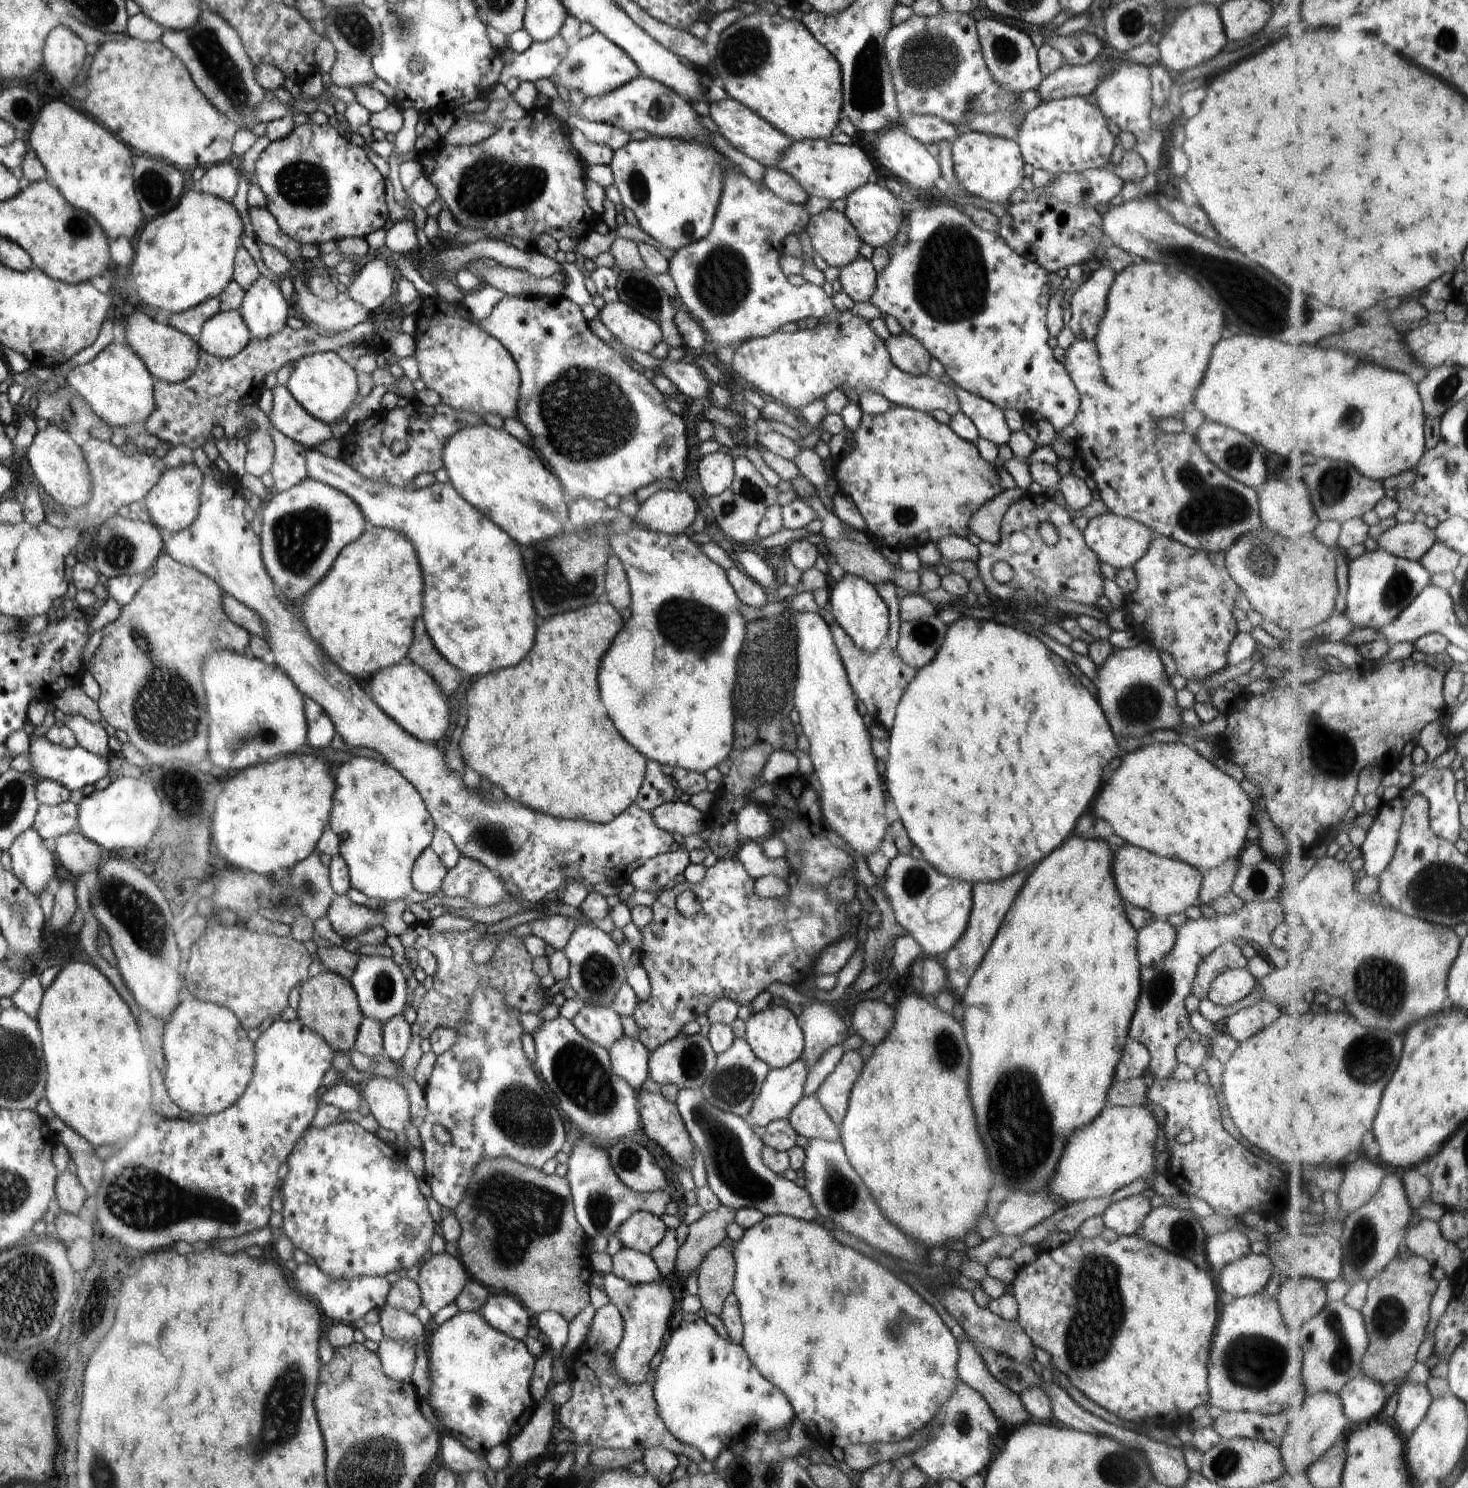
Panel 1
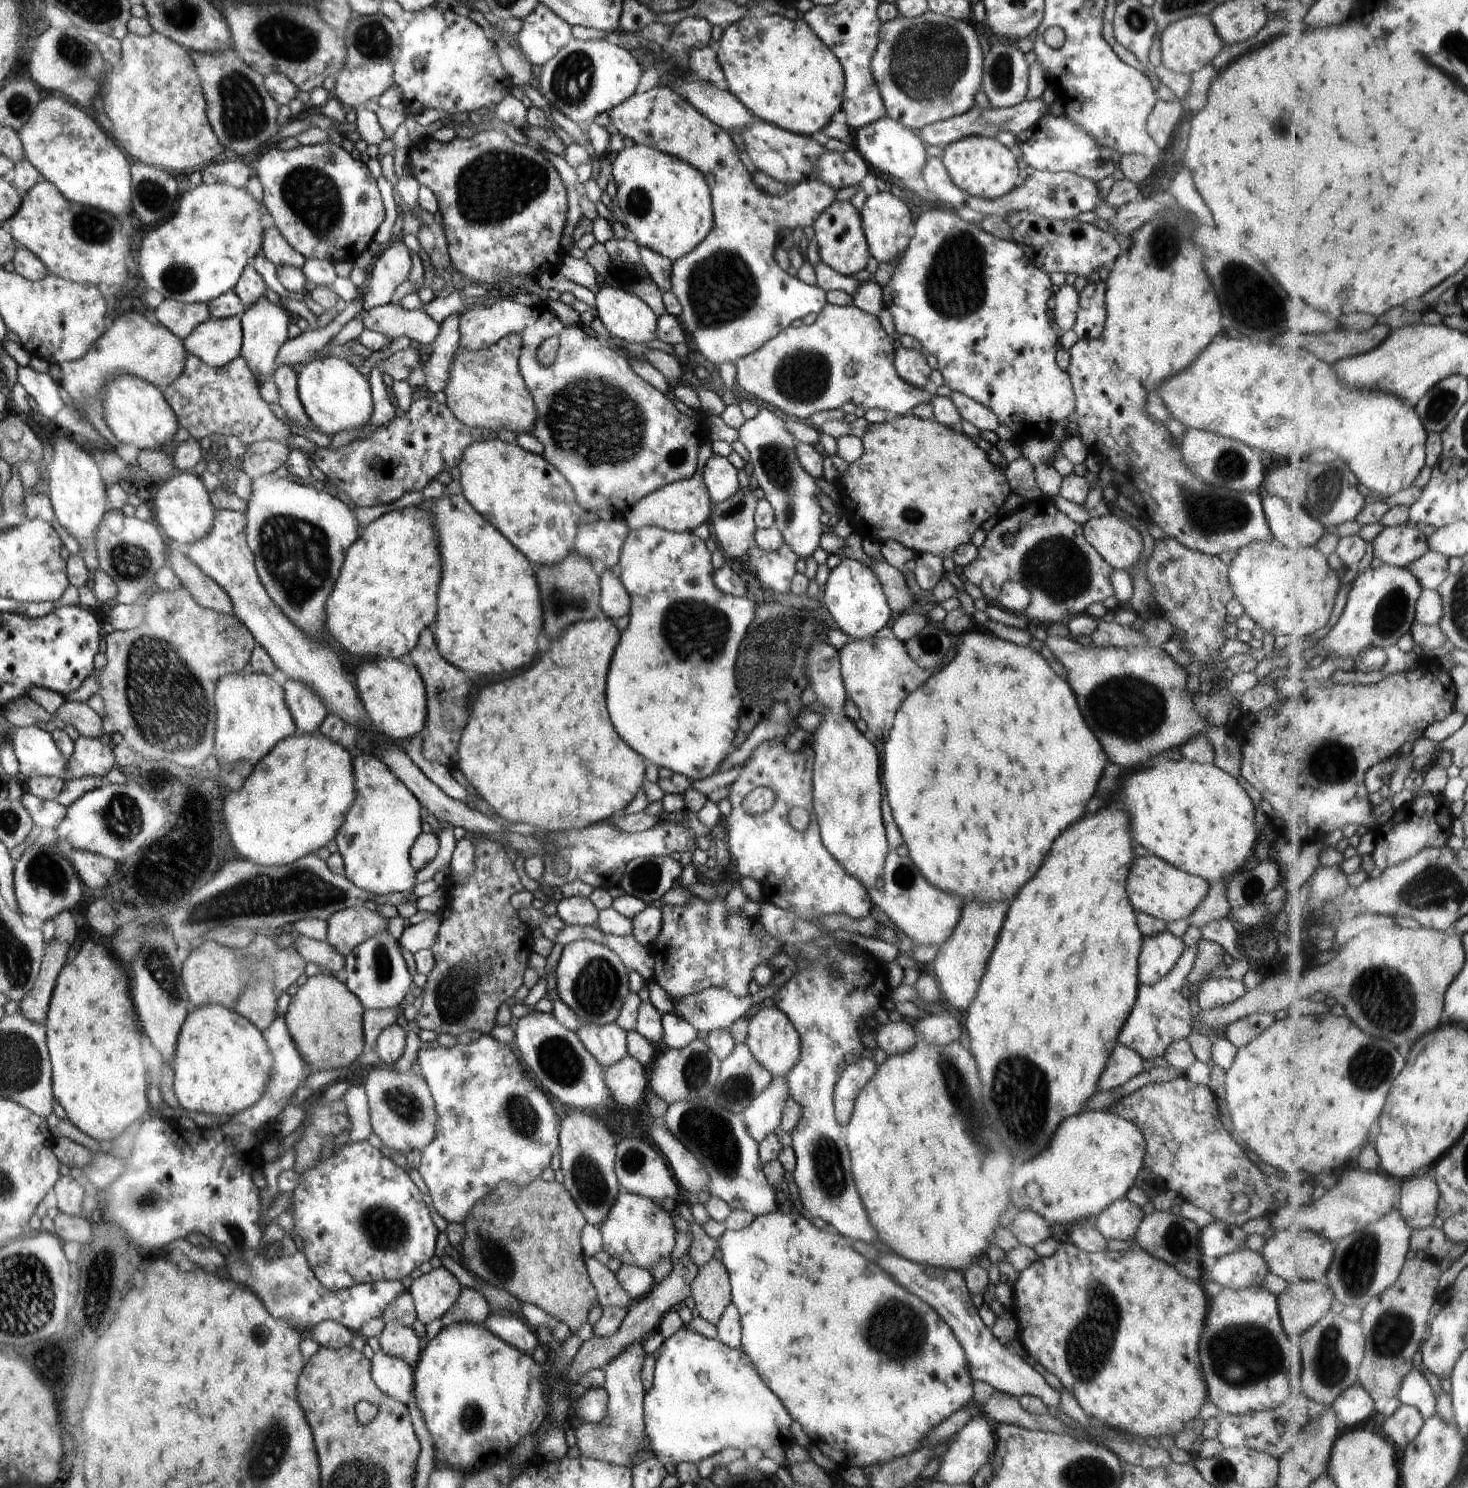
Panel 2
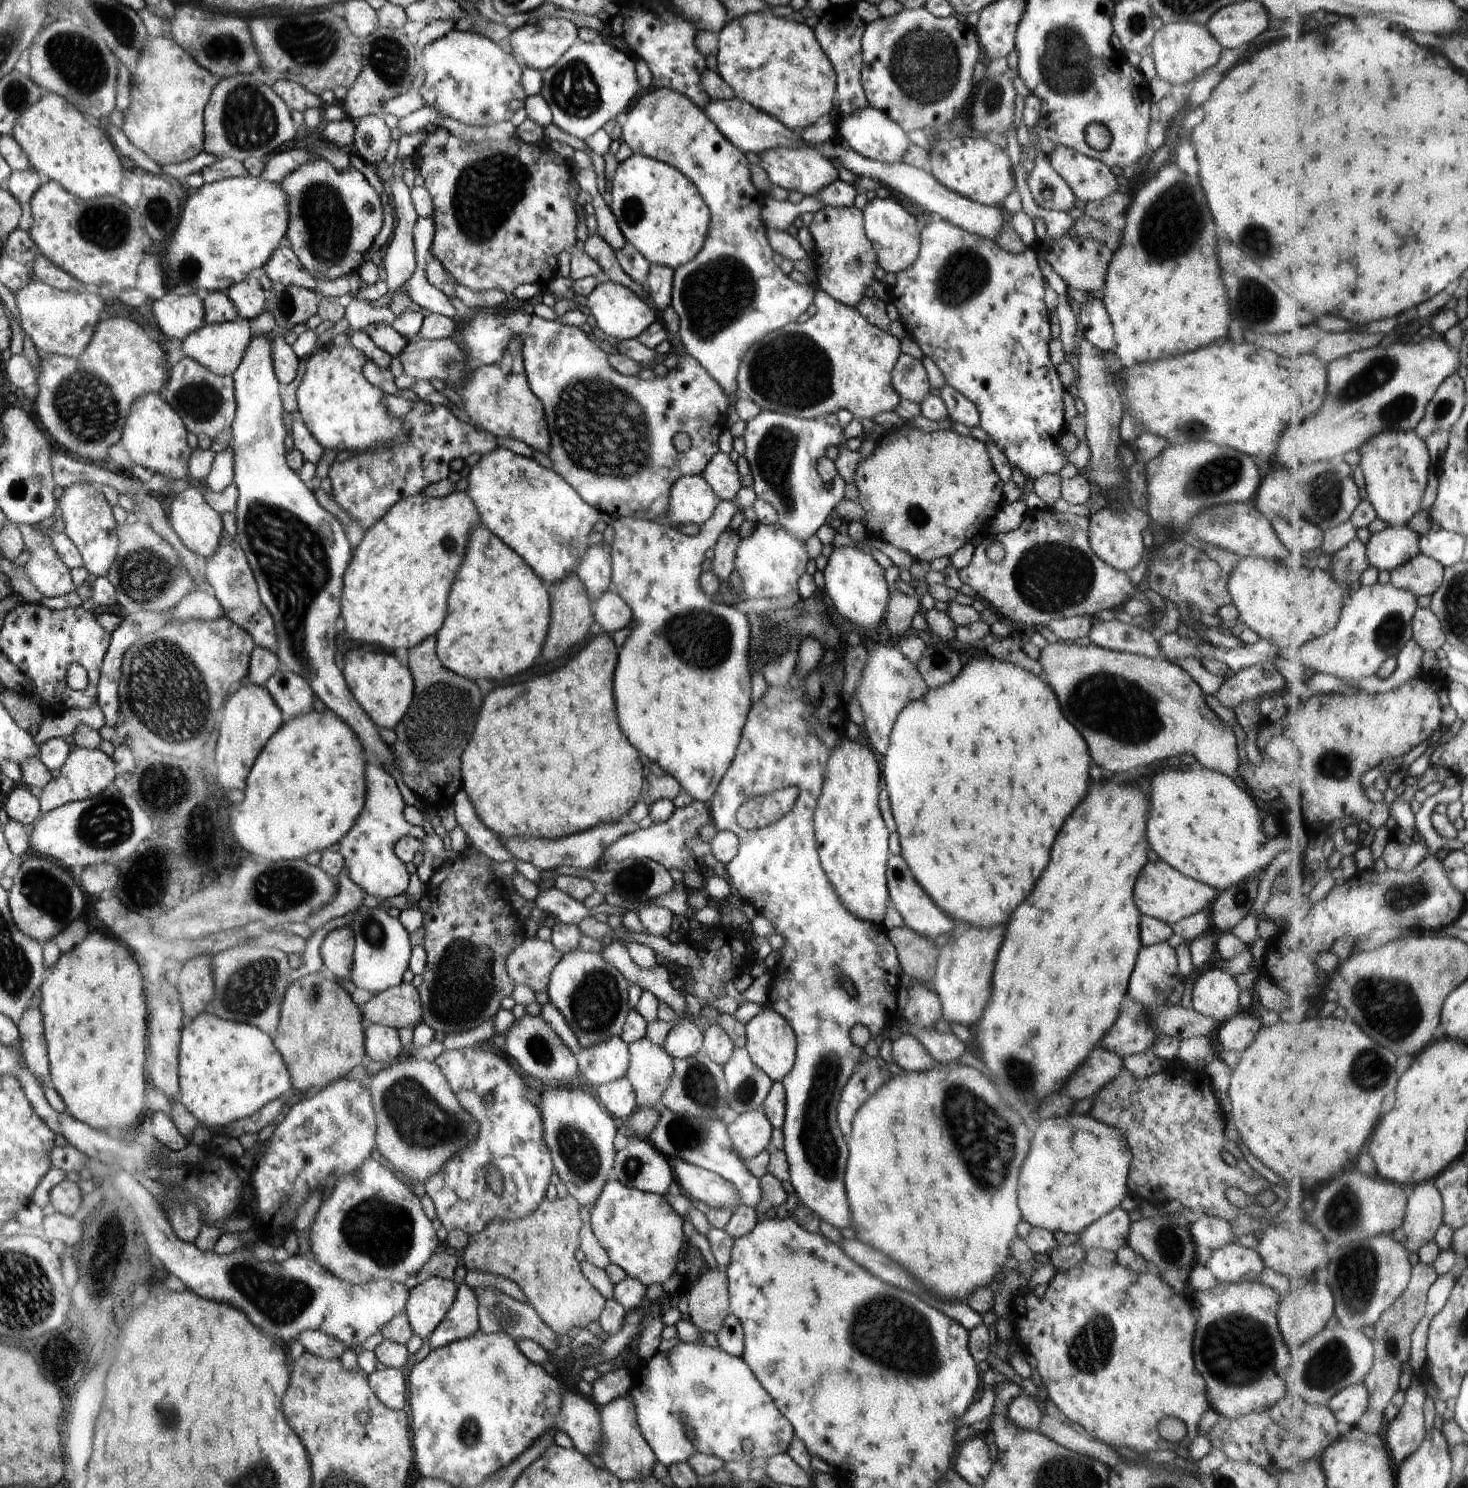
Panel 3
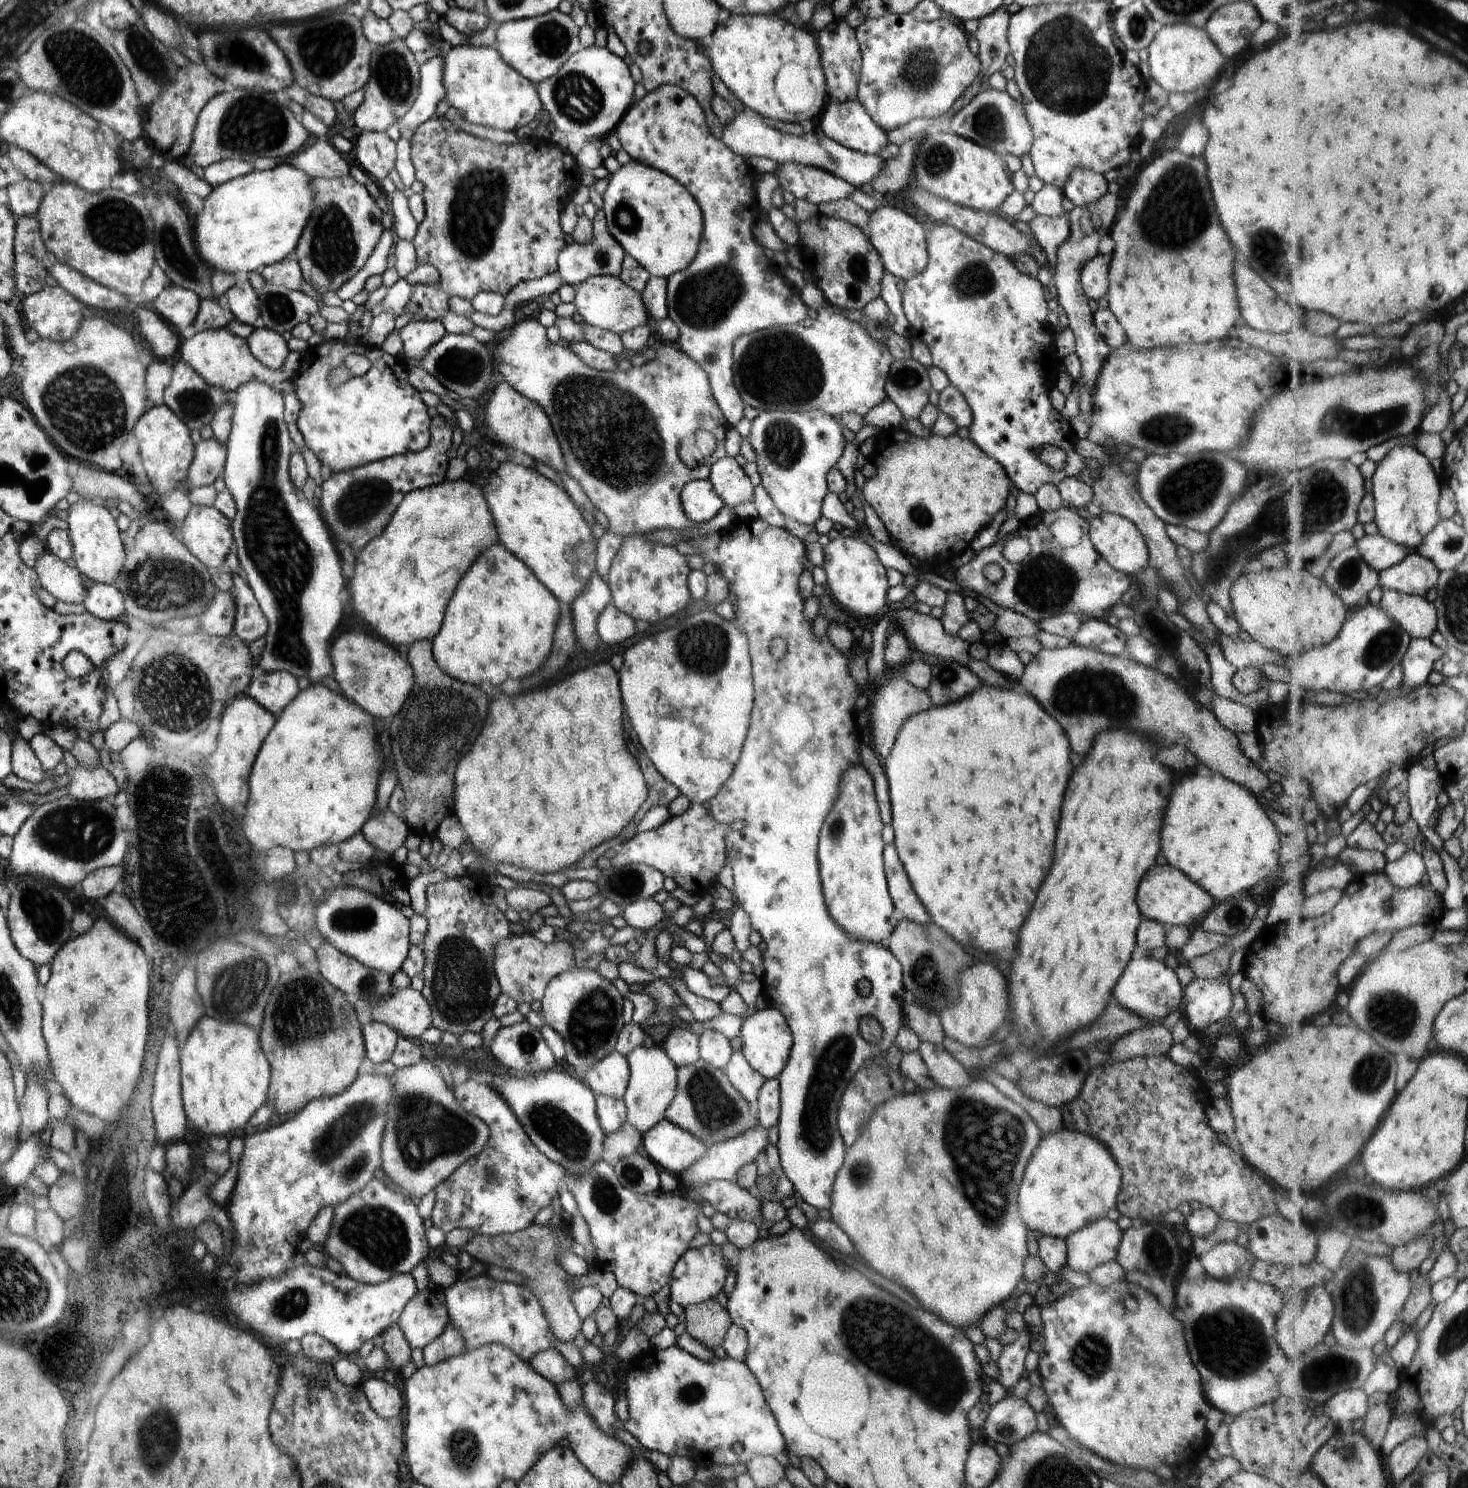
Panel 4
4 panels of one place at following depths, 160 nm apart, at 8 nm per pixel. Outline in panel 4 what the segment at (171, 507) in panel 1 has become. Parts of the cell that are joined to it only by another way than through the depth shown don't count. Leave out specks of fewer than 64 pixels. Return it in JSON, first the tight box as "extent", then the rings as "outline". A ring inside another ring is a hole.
{"extent":[177,505,234,570],"outline":[[[193,505],[177,536],[208,570],[224,568],[230,547],[234,542],[230,522],[215,507]]]}

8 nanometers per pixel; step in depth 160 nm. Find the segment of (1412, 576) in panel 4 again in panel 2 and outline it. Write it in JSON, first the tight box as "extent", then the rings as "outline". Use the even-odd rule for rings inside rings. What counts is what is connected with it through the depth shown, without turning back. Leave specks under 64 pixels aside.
{"extent":[1408,549,1451,591],"outline":[[[1432,549],[1408,568],[1420,579],[1425,589],[1433,591],[1438,591],[1451,575],[1449,558]]]}

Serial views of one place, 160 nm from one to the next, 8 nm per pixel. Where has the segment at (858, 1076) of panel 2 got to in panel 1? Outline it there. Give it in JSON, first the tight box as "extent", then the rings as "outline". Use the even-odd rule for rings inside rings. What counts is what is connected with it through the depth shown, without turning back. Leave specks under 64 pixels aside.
{"extent":[815,1051,865,1127],"outline":[[[858,1051],[843,1053],[840,1062],[819,1086],[815,1095],[825,1113],[839,1127],[848,1110],[849,1096],[865,1061]]]}

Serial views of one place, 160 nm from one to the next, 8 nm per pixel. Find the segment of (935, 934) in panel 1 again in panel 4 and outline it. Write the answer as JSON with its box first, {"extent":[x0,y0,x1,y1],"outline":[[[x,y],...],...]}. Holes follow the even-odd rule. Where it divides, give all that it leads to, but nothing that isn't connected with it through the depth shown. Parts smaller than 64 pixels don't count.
{"extent":[883,844,932,926],"outline":[[[885,844],[884,846],[883,864],[894,907],[904,914],[904,919],[910,920],[914,924],[920,924],[920,926],[932,924],[932,918],[928,916],[928,912],[918,902],[918,898],[916,898],[916,894],[914,894],[914,890],[906,878],[902,862],[898,860],[896,848],[892,844]]]}

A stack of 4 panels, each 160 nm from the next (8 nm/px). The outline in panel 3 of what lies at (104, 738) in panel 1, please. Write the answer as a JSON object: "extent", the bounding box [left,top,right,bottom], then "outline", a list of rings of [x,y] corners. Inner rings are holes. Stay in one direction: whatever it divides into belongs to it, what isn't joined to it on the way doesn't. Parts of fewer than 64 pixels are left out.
{"extent":[39,749,120,812],"outline":[[[76,749],[68,755],[66,762],[57,770],[59,777],[50,782],[41,790],[39,796],[40,812],[50,812],[66,803],[83,801],[100,794],[120,774],[117,764],[112,757],[98,749]]]}

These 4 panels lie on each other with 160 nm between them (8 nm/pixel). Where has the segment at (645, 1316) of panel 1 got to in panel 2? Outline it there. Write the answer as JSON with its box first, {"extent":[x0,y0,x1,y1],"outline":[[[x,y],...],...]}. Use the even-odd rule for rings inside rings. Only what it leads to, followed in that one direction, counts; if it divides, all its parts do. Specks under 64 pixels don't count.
{"extent":[574,1257,646,1469],"outline":[[[585,1257],[585,1265],[602,1308],[624,1307],[628,1309],[633,1304],[629,1294],[626,1294],[618,1282],[617,1276],[607,1266],[600,1264],[594,1257]],[[643,1342],[634,1343],[624,1349],[614,1360],[603,1369],[607,1392],[607,1409],[604,1418],[598,1423],[584,1421],[574,1430],[577,1438],[575,1443],[582,1456],[601,1460],[611,1465],[630,1469],[635,1464],[635,1457],[645,1448],[645,1424],[643,1421],[643,1400],[645,1390],[641,1383],[641,1370],[646,1355],[642,1351]]]}

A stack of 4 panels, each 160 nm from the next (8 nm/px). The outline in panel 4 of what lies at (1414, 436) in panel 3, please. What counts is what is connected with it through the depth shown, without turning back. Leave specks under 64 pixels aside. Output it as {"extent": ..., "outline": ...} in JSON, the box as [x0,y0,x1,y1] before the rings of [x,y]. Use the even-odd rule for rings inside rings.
{"extent":[1373,446,1443,554],"outline":[[[1397,446],[1382,462],[1378,462],[1378,468],[1373,477],[1374,494],[1377,498],[1377,526],[1387,539],[1406,547],[1410,554],[1418,553],[1427,536],[1443,522],[1442,514],[1440,514],[1441,471],[1434,468],[1430,461],[1417,447]]]}

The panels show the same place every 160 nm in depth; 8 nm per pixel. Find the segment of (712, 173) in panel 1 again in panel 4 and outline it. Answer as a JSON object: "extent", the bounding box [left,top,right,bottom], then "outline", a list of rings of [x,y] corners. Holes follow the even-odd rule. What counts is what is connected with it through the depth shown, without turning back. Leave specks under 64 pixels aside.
{"extent":[604,160,704,276],"outline":[[[631,160],[611,174],[604,192],[604,214],[612,238],[651,276],[668,276],[688,268],[699,252],[704,220],[696,198],[666,172]]]}

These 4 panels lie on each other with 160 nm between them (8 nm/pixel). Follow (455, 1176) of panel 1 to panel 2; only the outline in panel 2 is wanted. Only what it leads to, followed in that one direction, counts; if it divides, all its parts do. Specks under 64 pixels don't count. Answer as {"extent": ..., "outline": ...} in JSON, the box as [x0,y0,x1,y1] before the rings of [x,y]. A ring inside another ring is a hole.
{"extent":[417,1035,560,1224],"outline":[[[482,1035],[477,1042],[469,1044],[458,1043],[451,1048],[432,1044],[429,1047],[422,1047],[418,1051],[417,1063],[421,1066],[421,1074],[428,1083],[437,1113],[439,1114],[436,1136],[421,1152],[420,1167],[417,1170],[420,1172],[424,1184],[428,1187],[428,1193],[432,1197],[432,1202],[438,1214],[444,1220],[447,1220],[448,1223],[464,1224],[472,1207],[485,1196],[488,1196],[490,1191],[493,1191],[500,1183],[508,1183],[518,1187],[530,1184],[550,1166],[550,1161],[554,1158],[554,1154],[560,1152],[559,1127],[556,1124],[556,1120],[554,1120],[554,1110],[538,1082],[528,1076],[523,1065],[518,1062],[516,1054],[510,1050],[506,1043],[498,1042],[488,1035]]]}

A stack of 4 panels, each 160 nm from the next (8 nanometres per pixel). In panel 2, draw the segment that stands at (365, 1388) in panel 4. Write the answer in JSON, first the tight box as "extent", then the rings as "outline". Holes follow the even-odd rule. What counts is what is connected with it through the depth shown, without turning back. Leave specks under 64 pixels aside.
{"extent":[371,1351,414,1405],"outline":[[[378,1351],[371,1359],[371,1377],[385,1395],[403,1405],[414,1402],[414,1368],[405,1360]]]}

